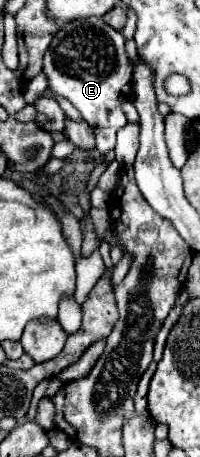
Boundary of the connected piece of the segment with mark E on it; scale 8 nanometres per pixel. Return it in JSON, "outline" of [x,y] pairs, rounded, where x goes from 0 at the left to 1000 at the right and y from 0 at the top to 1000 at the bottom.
{"outline":[[[390,39],[330,48],[270,79],[220,123],[220,162],[240,193],[350,219],[410,258],[460,276],[480,328],[530,337],[580,315],[580,289],[630,271],[610,223],[660,201],[660,149],[620,114],[620,83],[510,39]]]}

